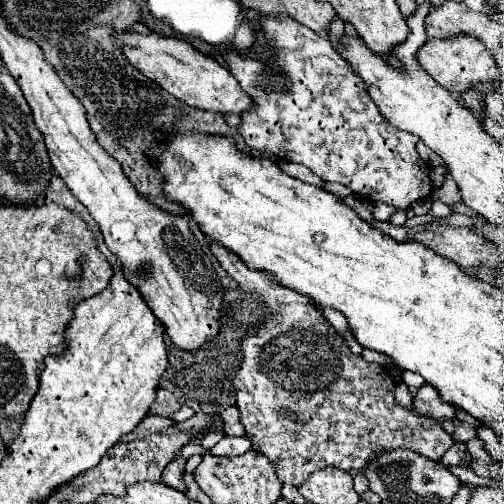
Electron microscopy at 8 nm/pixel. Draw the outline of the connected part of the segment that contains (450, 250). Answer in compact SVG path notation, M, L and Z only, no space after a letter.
M426 224L424 230L416 232L410 240L428 246L432 252L456 262L460 268L478 266L500 266L498 252L484 238L474 234L470 228L454 228L448 224Z

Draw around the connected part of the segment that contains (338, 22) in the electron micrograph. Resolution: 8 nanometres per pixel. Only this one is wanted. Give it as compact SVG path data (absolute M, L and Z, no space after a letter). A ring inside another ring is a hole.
M336 16L330 24L329 36L330 41L335 49L340 48L340 38L344 32L344 22Z

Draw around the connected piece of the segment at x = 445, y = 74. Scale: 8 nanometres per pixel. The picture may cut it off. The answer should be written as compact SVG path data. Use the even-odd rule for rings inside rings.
M456 36L448 40L428 38L426 44L416 52L416 60L438 84L442 84L452 94L462 94L464 90L470 90L476 84L498 78L498 66L492 54L484 48L482 42L478 42L472 36Z

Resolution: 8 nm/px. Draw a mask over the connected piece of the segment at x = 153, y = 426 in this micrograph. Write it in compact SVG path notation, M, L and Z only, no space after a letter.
M146 416L130 434L126 434L124 438L120 438L120 442L128 442L128 440L140 440L140 438L148 438L154 432L166 432L168 428L172 428L174 422L162 416Z

